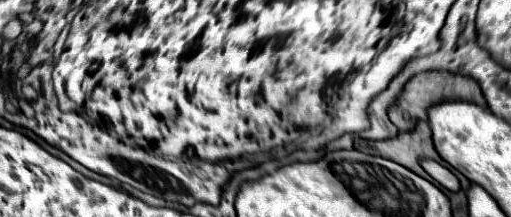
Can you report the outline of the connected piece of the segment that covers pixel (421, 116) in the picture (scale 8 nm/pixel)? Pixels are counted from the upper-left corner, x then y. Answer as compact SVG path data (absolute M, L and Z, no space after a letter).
M436 71L436 73L418 73L416 77L412 77L408 81L408 85L404 87L404 93L400 95L400 101L390 109L390 117L392 123L400 129L400 131L412 131L416 127L418 121L428 121L428 109L434 105L440 105L444 101L468 101L468 103L476 103L480 107L486 107L486 99L482 95L482 89L478 87L476 81L472 81L470 77L462 77L462 75L454 75L448 71Z

